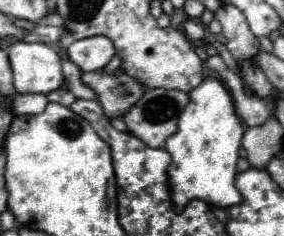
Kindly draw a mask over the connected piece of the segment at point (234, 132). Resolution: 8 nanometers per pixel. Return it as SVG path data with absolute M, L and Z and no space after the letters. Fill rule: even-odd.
M208 78L190 92L190 104L178 118L178 132L172 134L164 146L172 156L168 166L168 184L176 212L184 210L192 200L202 200L214 208L232 208L244 202L234 184L242 134L244 126L222 82Z

